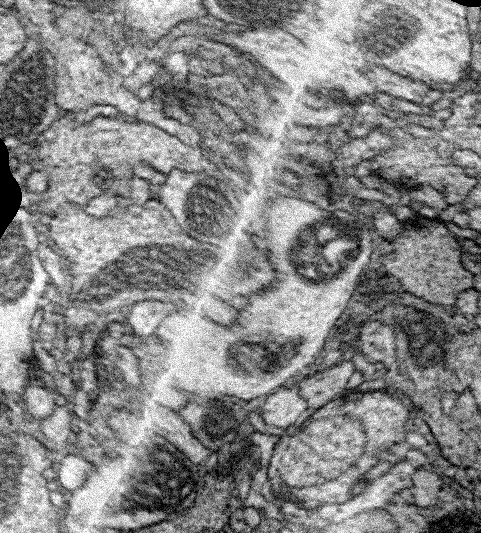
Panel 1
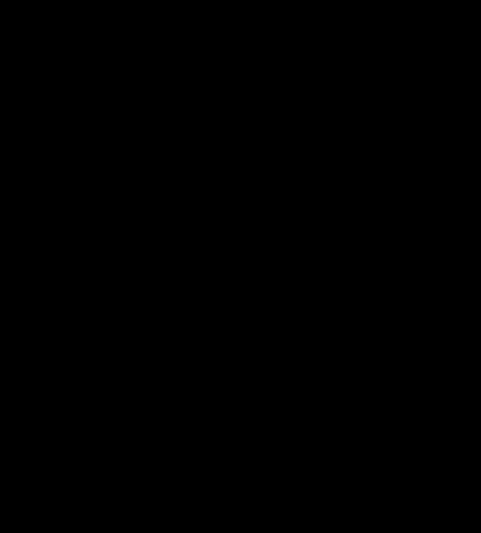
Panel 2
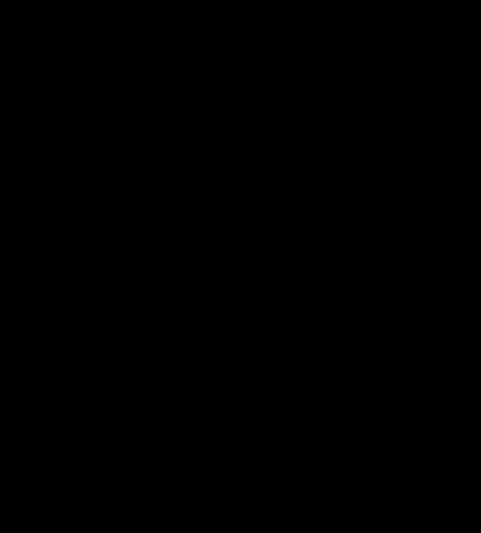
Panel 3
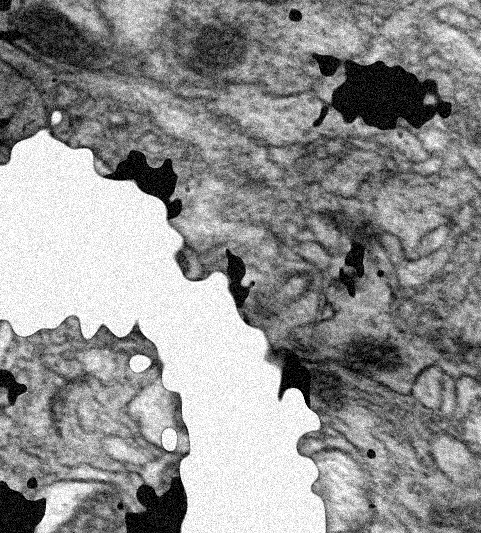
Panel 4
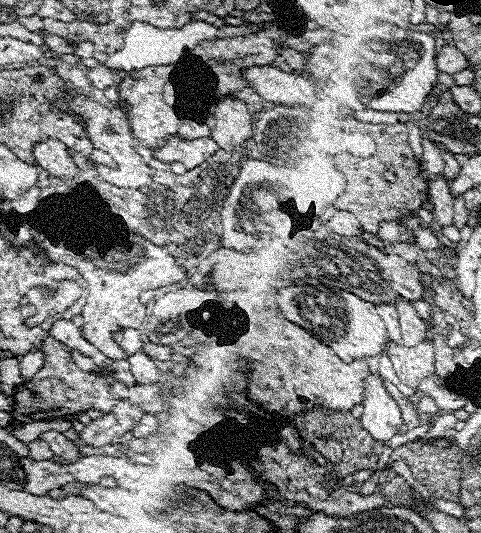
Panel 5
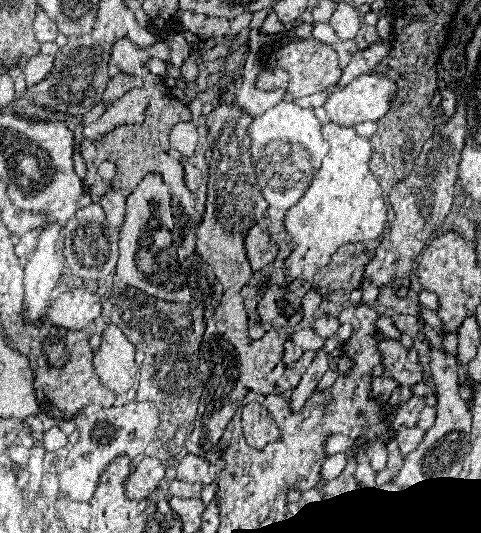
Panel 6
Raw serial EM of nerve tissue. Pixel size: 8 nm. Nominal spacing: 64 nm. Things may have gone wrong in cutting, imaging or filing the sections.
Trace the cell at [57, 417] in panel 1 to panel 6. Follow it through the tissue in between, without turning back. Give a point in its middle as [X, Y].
[35, 70]

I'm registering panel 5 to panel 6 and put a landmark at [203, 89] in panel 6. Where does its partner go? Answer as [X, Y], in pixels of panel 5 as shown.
[402, 252]

